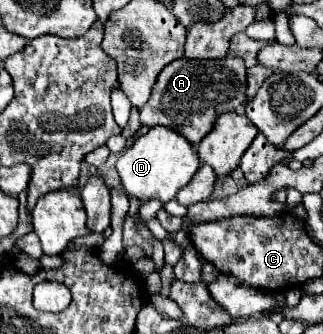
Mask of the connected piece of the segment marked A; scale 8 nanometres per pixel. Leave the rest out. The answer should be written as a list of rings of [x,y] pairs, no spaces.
[[[228,55],[212,61],[176,59],[158,75],[148,103],[140,109],[140,123],[146,127],[164,125],[196,147],[212,131],[220,113],[238,111],[246,103],[246,87],[246,67],[240,57]]]

